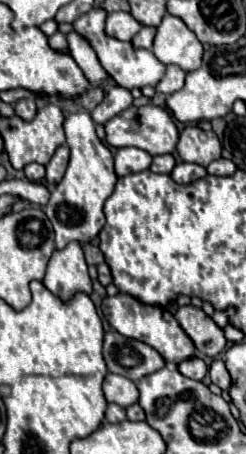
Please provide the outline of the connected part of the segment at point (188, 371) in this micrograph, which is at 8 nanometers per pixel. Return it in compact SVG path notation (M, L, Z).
M194 358L194 360L186 360L182 364L176 366L184 376L192 378L192 380L202 380L208 374L208 366L204 364L202 358Z

